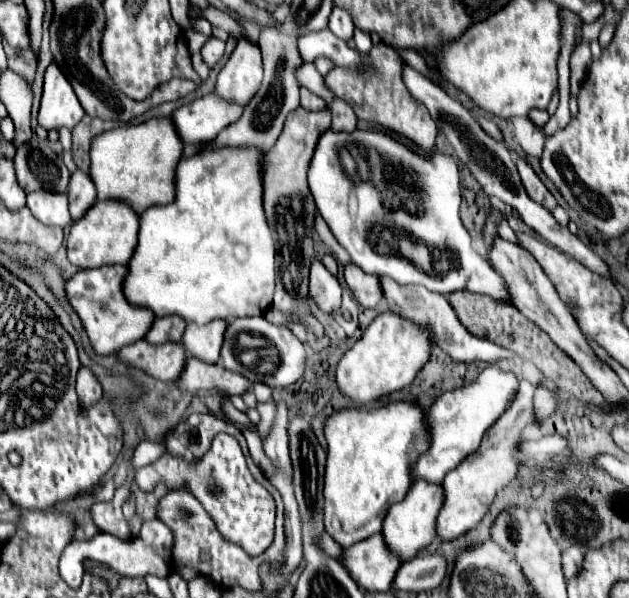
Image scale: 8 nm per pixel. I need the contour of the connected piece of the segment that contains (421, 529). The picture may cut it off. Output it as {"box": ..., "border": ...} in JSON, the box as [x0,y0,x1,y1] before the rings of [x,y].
{"box":[383,479,445,561],"border":[[[417,479],[413,483],[413,487],[409,489],[409,495],[405,495],[403,501],[393,503],[393,507],[389,507],[389,513],[385,517],[383,535],[385,535],[385,541],[389,543],[389,547],[393,547],[393,551],[403,555],[405,561],[413,559],[421,549],[425,549],[435,539],[435,535],[437,535],[435,523],[437,523],[437,515],[443,507],[443,501],[445,501],[445,491],[441,485],[429,483],[425,479]]]}

